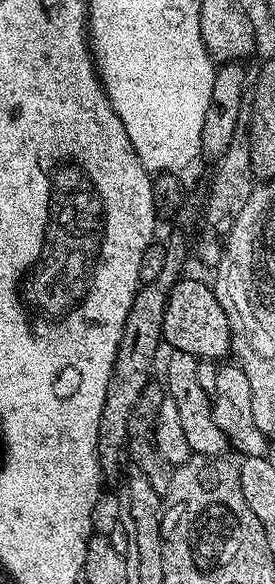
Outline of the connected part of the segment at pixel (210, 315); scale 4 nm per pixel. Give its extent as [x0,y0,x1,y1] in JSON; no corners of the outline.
[162,278,231,362]

